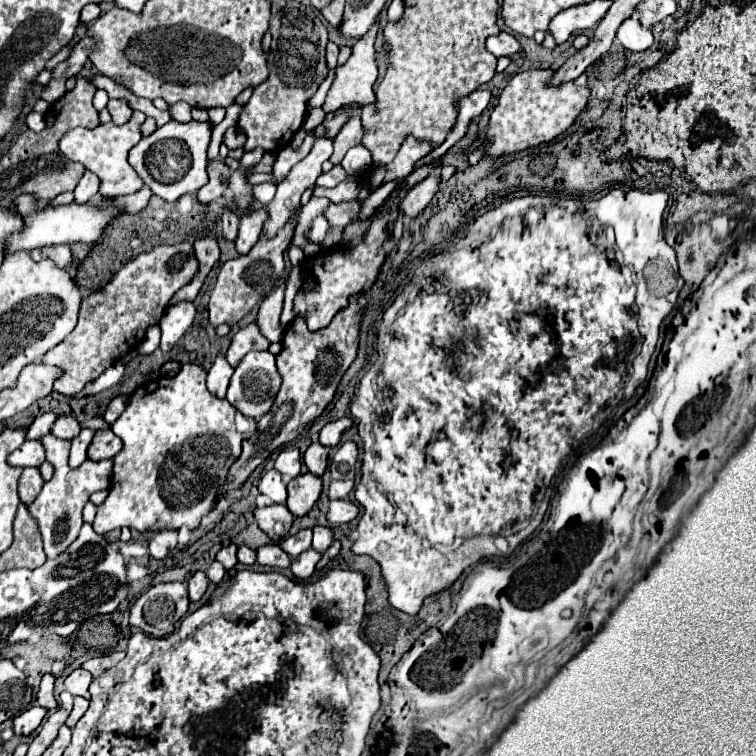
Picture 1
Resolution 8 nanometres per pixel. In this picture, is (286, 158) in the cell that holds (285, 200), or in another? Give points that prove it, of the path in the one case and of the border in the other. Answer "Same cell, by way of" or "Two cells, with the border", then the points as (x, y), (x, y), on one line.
Two cells, with the border (277, 185), (288, 176), (291, 168), (296, 163), (299, 163), (310, 154), (317, 138)

